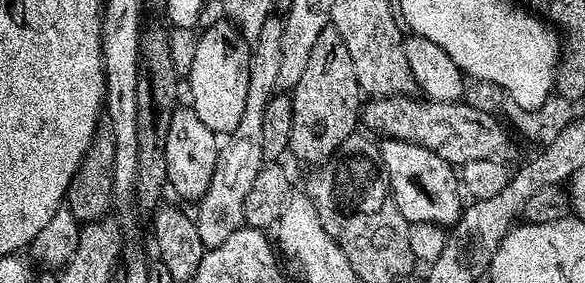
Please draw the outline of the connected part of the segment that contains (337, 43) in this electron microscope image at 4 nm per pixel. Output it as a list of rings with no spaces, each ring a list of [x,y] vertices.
[[[328,26],[321,30],[321,34],[317,37],[317,42],[313,42],[313,52],[309,54],[309,62],[305,65],[305,70],[301,74],[301,82],[297,82],[297,86],[290,93],[291,98],[291,113],[293,114],[293,134],[291,135],[291,146],[289,149],[290,155],[295,155],[297,159],[304,160],[307,164],[318,166],[325,160],[330,160],[338,152],[339,147],[345,142],[345,138],[356,135],[358,125],[361,120],[361,89],[357,82],[357,74],[353,74],[353,58],[349,58],[349,50],[345,47],[345,42],[341,40],[341,34],[337,34],[337,30]]]

